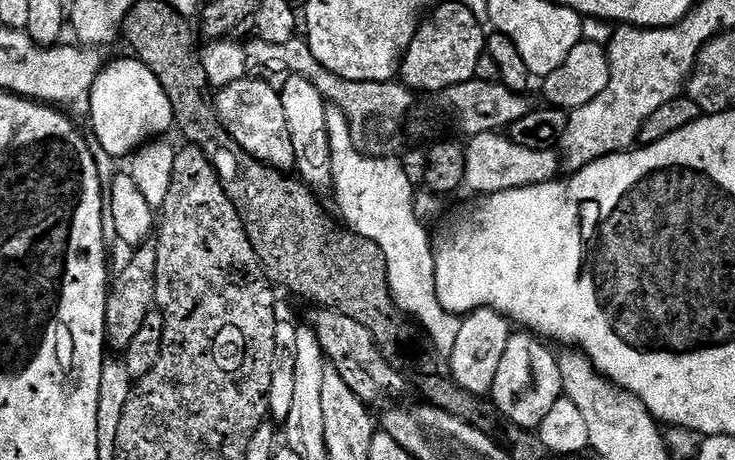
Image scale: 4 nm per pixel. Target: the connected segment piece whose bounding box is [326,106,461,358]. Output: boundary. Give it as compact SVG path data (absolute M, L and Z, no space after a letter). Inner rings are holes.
M331 106L328 107L328 109L326 110L326 130L330 134L330 150L332 151L332 188L334 189L334 193L336 192L336 204L338 207L340 207L340 212L342 215L344 215L345 222L348 223L350 227L352 227L349 229L351 229L351 231L353 233L355 233L355 235L361 236L362 238L370 238L370 242L374 242L378 246L378 250L382 250L382 254L386 258L386 270L388 271L388 289L391 290L391 292L392 292L392 300L393 300L393 302L396 303L396 307L400 309L400 311L401 311L401 313L403 313L403 315L408 317L409 321L411 321L411 323L413 325L415 325L415 327L417 329L419 329L419 331L421 328L422 331L428 332L428 336L426 336L427 343L431 344L433 349L435 349L435 351L437 353L439 353L439 355L441 357L444 357L444 358L451 357L452 351L454 350L454 346L458 343L458 330L460 329L461 317L459 315L457 315L457 313L455 313L455 312L448 312L442 306L442 304L440 302L438 302L438 294L436 293L436 279L434 278L434 254L432 253L432 241L430 239L430 232L429 232L429 229L426 230L423 228L423 226L425 226L425 225L421 222L421 219L416 217L416 214L414 212L414 207L413 207L414 189L412 190L412 180L410 177L408 177L407 170L404 169L403 166L399 164L398 161L396 161L396 158L381 158L379 156L363 156L360 153L360 151L358 151L357 148L355 148L354 145L352 144L352 135L350 134L348 120L342 114L342 110L338 110L337 108L333 108Z

